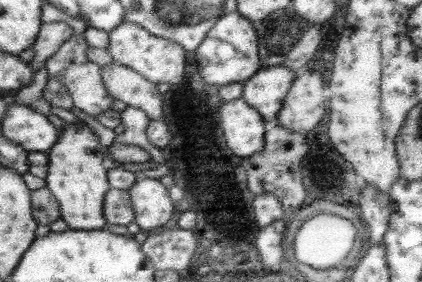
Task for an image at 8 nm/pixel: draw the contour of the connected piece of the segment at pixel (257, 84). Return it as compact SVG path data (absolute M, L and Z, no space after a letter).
M261 67L251 79L242 83L241 98L254 107L265 122L272 121L278 117L295 77L295 73L284 67Z

